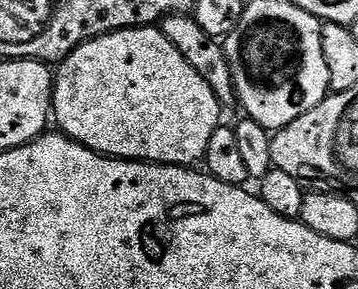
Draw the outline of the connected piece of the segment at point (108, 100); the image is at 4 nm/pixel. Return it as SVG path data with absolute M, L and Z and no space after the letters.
M154 25L132 26L130 30L115 30L111 34L103 34L100 38L91 38L88 42L83 42L70 56L58 63L57 73L53 78L54 125L56 122L59 125L56 127L68 138L72 138L73 141L79 142L93 152L106 154L108 158L130 158L137 162L165 162L169 166L194 167L198 163L195 161L198 158L200 161L206 155L209 148L209 136L213 136L213 132L221 124L219 110L221 110L221 103L217 100L213 88L209 88L209 84L201 80L201 76L197 76L197 68L193 68L193 64L189 64L189 60L181 56L179 49L169 44L162 29Z

